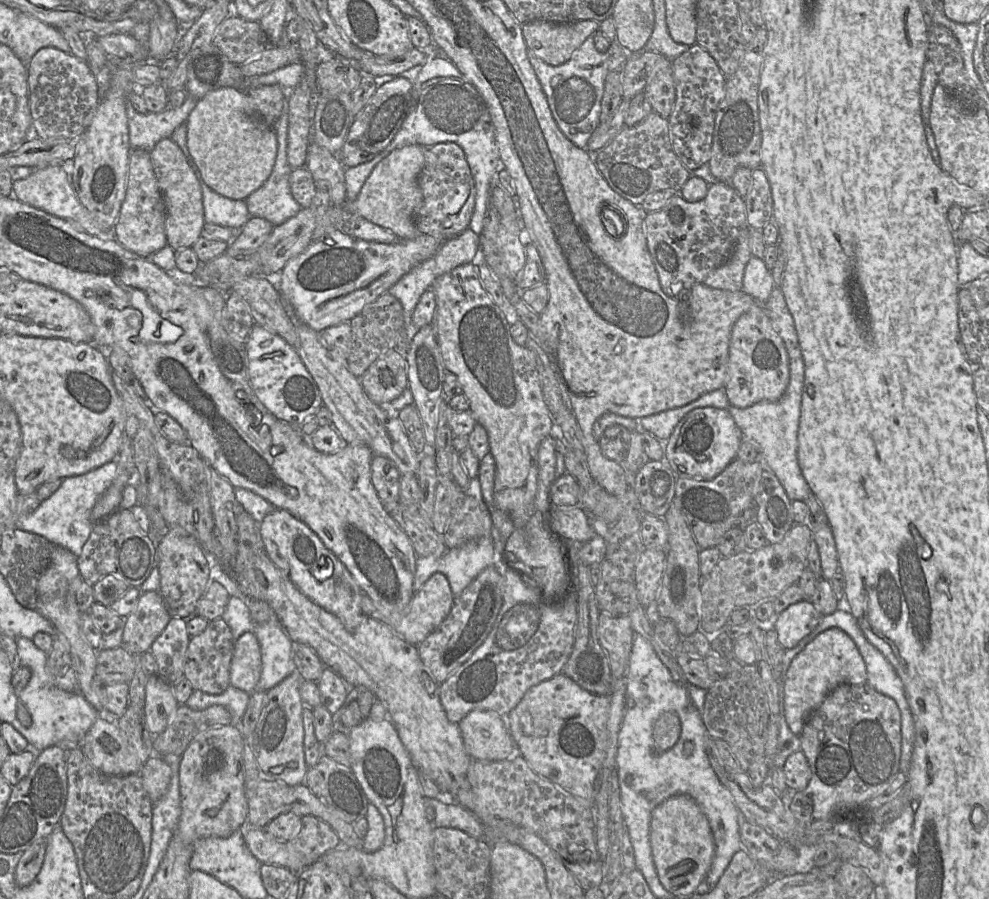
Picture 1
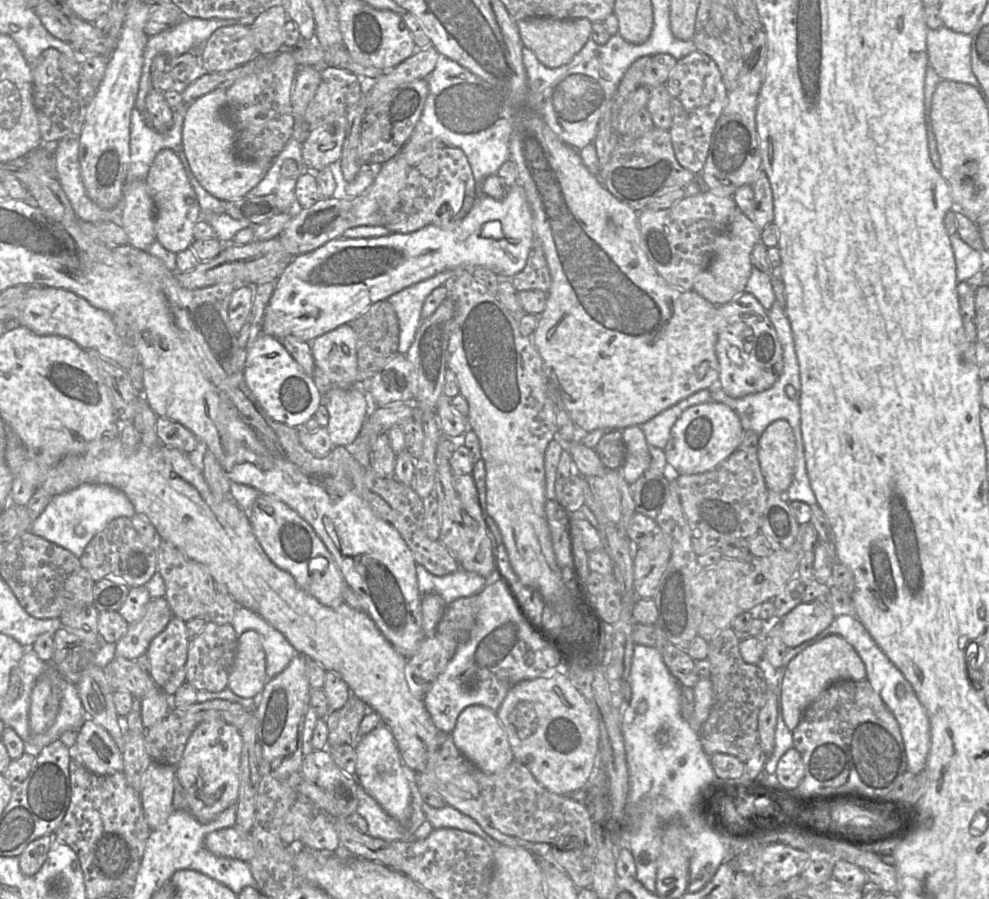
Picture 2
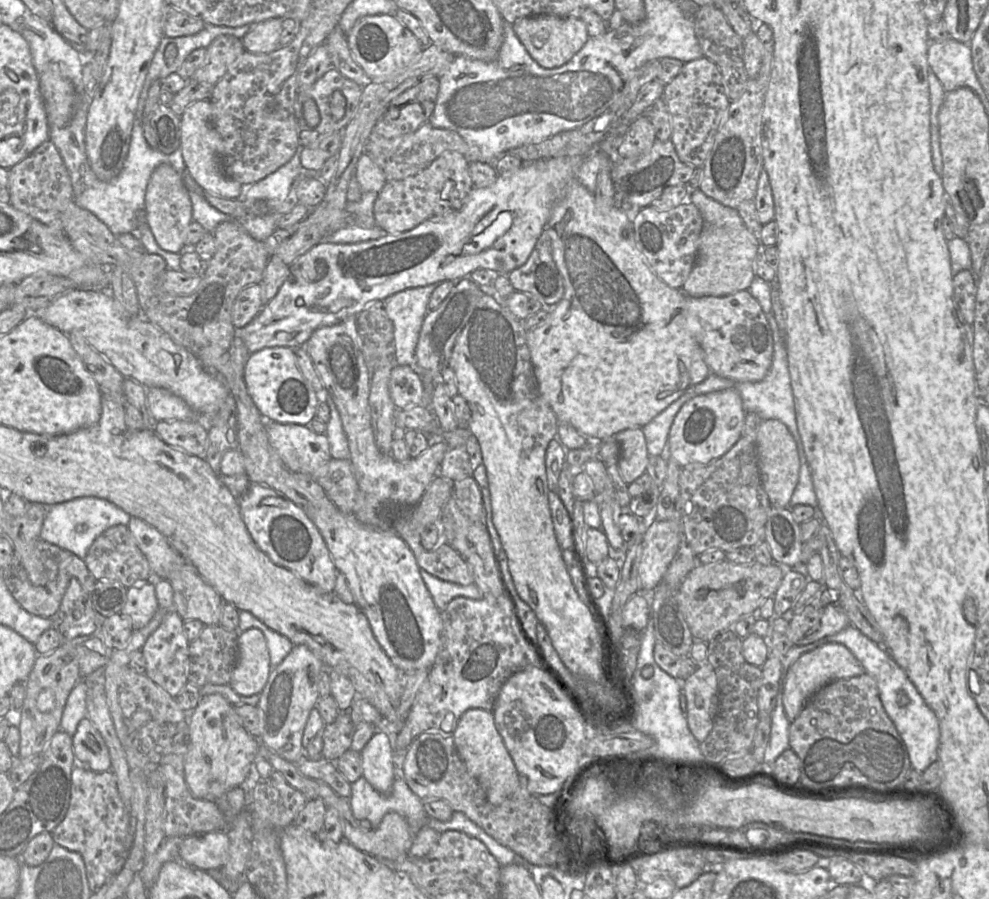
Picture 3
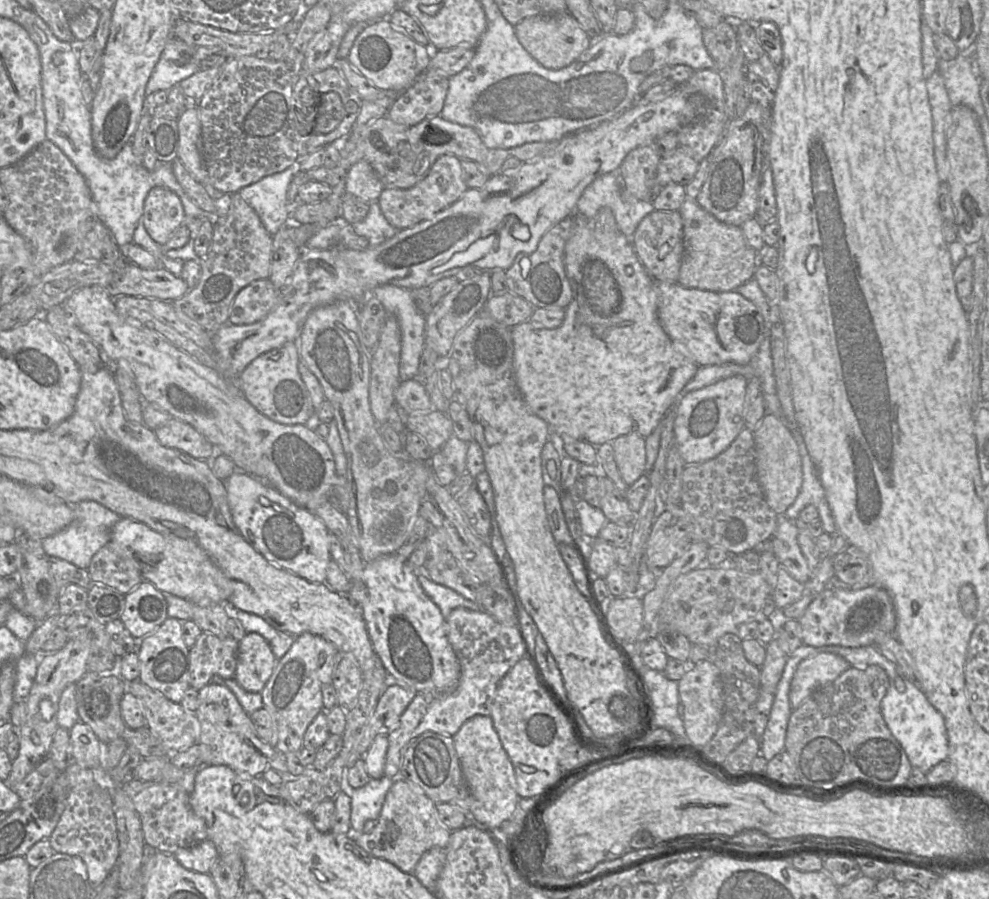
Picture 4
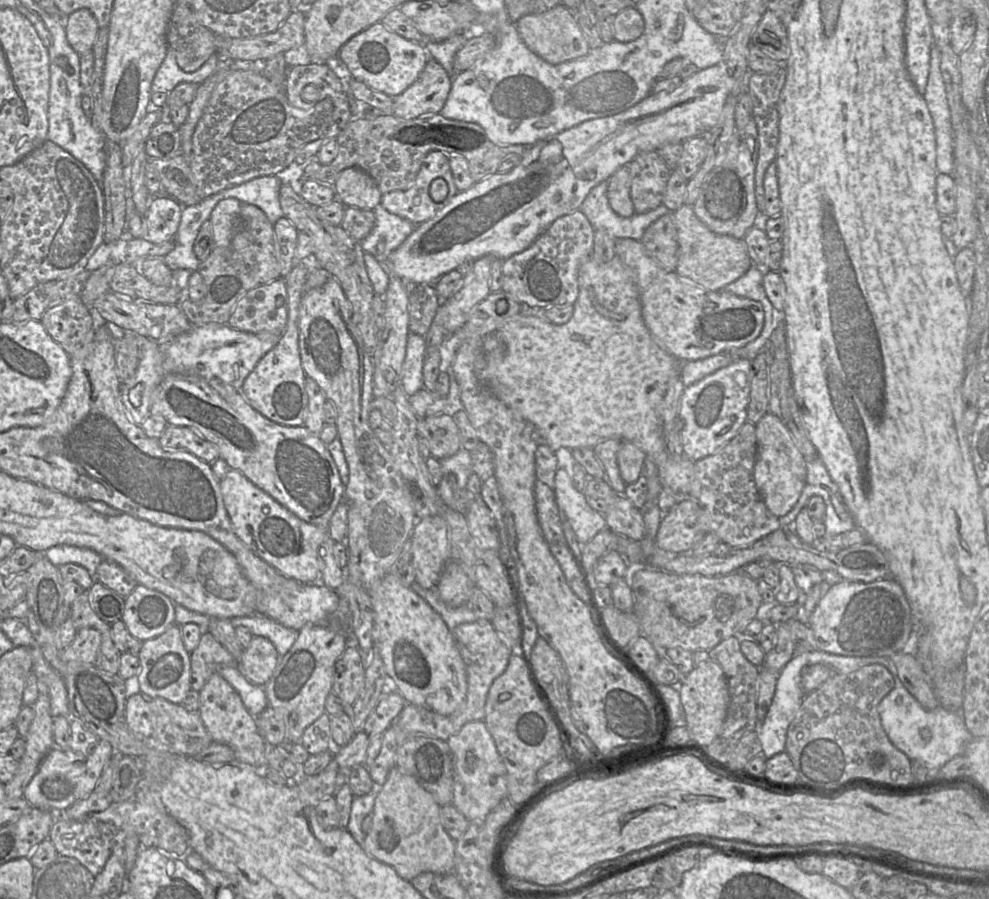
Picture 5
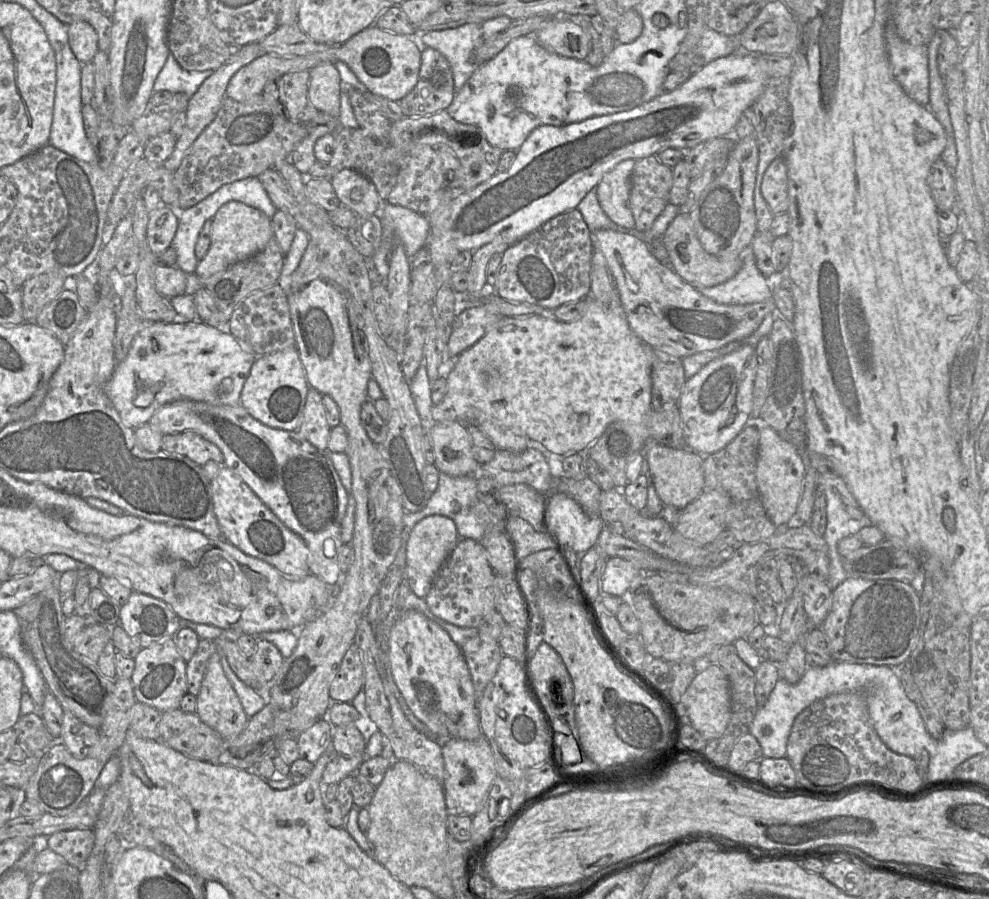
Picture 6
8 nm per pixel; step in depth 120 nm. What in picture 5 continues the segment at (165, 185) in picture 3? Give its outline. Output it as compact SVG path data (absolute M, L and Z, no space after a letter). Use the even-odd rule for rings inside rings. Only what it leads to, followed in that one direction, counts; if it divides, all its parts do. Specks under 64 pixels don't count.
M154 196L142 220L142 237L154 244L172 240L178 230L182 204L170 196Z

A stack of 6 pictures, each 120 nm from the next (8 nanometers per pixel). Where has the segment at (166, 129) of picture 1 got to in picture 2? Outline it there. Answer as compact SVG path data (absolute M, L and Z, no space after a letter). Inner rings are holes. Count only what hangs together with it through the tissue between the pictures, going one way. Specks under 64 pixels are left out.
M180 103L173 108L173 125L166 133L148 127L142 113L133 108L130 118L130 163L124 187L135 180L146 180L151 164L164 148L179 153L182 149L182 130L186 111L191 103Z

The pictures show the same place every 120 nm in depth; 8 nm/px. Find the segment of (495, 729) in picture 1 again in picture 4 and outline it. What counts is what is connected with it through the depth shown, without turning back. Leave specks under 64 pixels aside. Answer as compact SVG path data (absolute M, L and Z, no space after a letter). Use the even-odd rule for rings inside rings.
M476 715L467 720L452 737L454 748L470 794L470 817L486 830L499 830L517 809L519 795L513 765L502 747L490 716Z

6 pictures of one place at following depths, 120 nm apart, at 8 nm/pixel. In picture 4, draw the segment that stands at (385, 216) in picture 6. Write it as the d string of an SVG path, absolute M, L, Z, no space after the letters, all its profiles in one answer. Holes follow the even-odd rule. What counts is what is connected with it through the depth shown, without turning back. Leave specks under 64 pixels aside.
M378 199L369 203L367 216L362 221L352 224L351 227L358 236L368 240L369 246L377 246L399 231L384 217Z

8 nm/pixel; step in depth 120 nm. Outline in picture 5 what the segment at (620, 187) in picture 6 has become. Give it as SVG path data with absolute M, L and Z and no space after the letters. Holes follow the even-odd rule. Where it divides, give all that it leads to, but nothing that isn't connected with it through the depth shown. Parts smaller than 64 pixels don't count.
M626 166L619 168L608 180L607 198L611 209L622 217L631 217L635 211L630 197L631 180Z

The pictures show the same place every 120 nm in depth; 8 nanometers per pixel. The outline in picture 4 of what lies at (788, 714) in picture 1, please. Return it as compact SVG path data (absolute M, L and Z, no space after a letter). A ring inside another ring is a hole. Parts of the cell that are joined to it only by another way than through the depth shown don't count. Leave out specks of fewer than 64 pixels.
M821 652L801 661L790 684L789 700L792 710L797 709L817 688L820 688L841 675L850 664L840 655Z

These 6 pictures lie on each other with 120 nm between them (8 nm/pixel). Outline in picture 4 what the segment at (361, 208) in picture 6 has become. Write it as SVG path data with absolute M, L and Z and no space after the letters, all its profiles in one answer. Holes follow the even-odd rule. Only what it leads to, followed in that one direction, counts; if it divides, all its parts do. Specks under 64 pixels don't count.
M364 160L352 165L345 176L345 190L366 203L377 201L384 186L372 166Z

